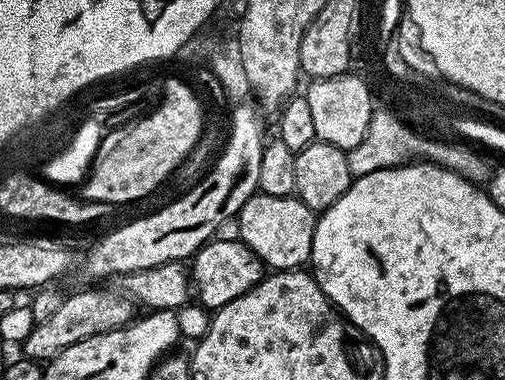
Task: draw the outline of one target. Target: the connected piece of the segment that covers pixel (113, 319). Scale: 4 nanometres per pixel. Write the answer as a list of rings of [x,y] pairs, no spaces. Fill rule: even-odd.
[[[83,289],[80,293],[65,298],[48,315],[47,321],[40,320],[34,331],[21,342],[22,356],[43,363],[56,353],[73,347],[73,343],[81,343],[93,335],[122,329],[123,326],[131,324],[137,317],[136,302],[130,296],[119,293],[110,293],[107,289]]]

